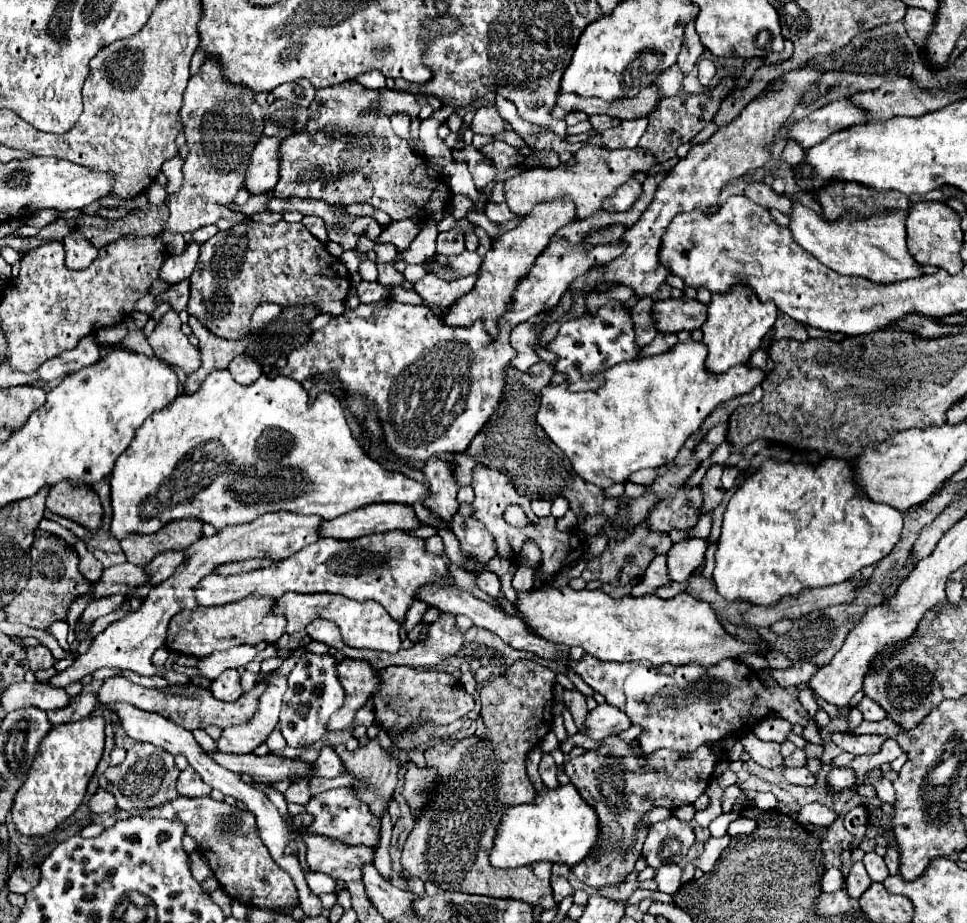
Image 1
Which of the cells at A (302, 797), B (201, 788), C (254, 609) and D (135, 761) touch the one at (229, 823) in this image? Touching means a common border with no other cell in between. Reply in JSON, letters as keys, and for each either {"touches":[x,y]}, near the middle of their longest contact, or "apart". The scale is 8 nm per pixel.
{"A":"apart","B":{"touches":[194,796]},"C":"apart","D":{"touches":[147,808]}}

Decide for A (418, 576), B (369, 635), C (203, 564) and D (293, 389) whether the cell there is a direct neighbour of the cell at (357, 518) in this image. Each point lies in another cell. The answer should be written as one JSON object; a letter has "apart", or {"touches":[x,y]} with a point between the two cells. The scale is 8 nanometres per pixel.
{"A":{"touches":[363,536]},"B":"apart","C":{"touches":[318,529]},"D":{"touches":[365,506]}}

